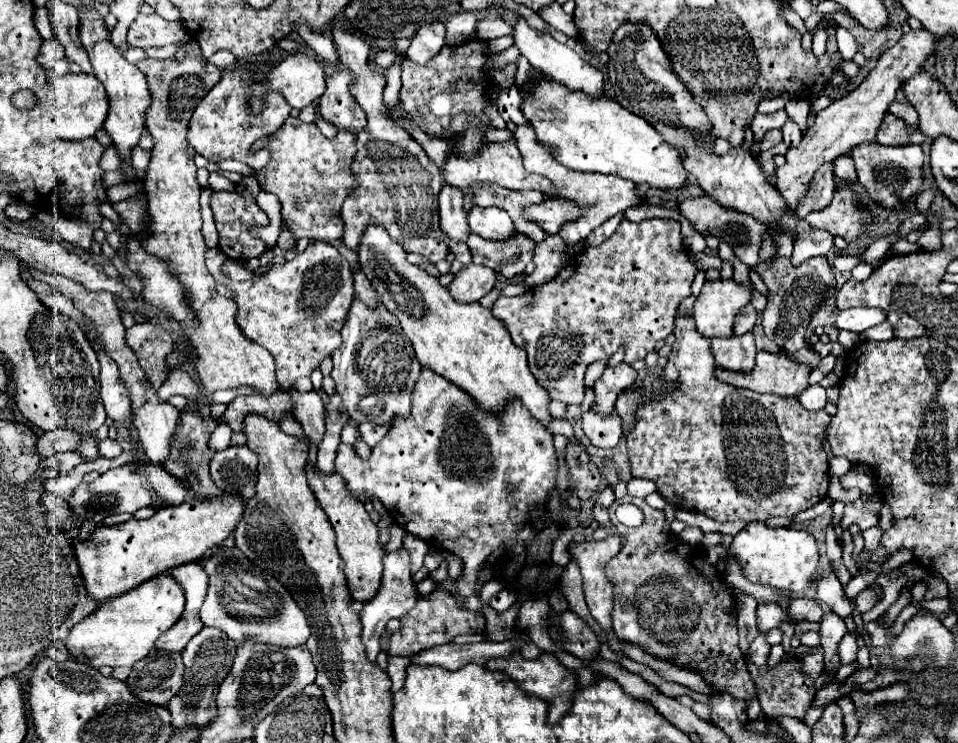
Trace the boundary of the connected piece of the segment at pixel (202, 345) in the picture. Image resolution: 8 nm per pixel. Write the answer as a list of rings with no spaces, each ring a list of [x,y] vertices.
[[[186,57],[186,61],[180,63],[174,59],[144,59],[140,69],[146,73],[152,97],[152,103],[146,109],[146,127],[154,139],[152,159],[144,177],[144,193],[148,197],[148,231],[142,239],[142,249],[168,263],[168,269],[184,287],[190,309],[198,317],[198,325],[184,327],[184,335],[194,345],[194,367],[206,393],[238,385],[254,385],[262,391],[262,395],[272,395],[276,391],[272,355],[242,333],[236,323],[236,303],[216,291],[216,281],[204,261],[208,247],[200,233],[202,219],[198,205],[200,185],[196,181],[194,165],[196,151],[186,141],[186,127],[200,99],[220,81],[222,71],[216,65],[206,63],[204,57]]]

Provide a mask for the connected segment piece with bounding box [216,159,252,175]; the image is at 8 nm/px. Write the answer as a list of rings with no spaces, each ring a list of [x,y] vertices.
[[[222,159],[222,161],[218,161],[216,165],[218,165],[220,169],[224,169],[224,171],[238,171],[238,173],[242,173],[242,175],[252,175],[252,171],[248,169],[248,165],[240,163],[240,161],[234,161],[234,159]]]

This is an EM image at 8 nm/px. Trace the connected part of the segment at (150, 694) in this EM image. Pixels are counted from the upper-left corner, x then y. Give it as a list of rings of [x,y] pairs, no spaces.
[[[150,651],[148,657],[134,663],[134,667],[128,675],[128,685],[142,701],[152,703],[152,705],[166,705],[174,695],[180,693],[180,689],[184,685],[184,663],[180,661],[180,653]]]

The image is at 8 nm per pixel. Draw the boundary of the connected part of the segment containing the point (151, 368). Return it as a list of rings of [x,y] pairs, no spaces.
[[[136,323],[126,329],[126,343],[138,357],[152,389],[158,391],[170,373],[168,355],[174,351],[174,339],[162,325]]]

